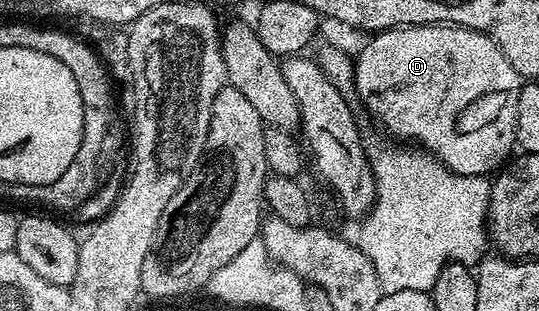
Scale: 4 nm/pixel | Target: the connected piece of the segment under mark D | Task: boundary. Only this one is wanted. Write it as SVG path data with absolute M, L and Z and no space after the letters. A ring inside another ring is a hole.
M402 26L396 30L378 31L372 38L375 39L360 52L359 59L357 57L354 59L355 84L353 90L356 95L359 93L359 98L367 105L368 112L375 114L376 120L392 134L392 136L390 135L392 139L418 144L428 154L434 154L454 174L464 174L465 176L490 175L492 172L498 171L512 157L511 149L514 151L517 146L515 121L517 120L517 96L521 79L513 68L513 64L509 64L509 60L505 60L501 48L492 38L488 38L485 34L478 34L476 30L467 30L464 26Z

